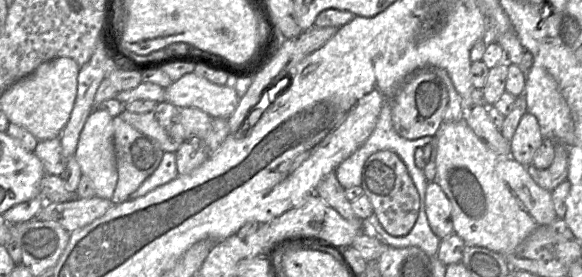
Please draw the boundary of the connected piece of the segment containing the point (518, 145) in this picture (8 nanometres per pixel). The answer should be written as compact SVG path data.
M526 112L510 141L510 157L526 167L531 165L543 139L537 118Z

